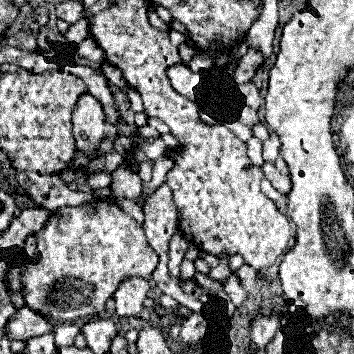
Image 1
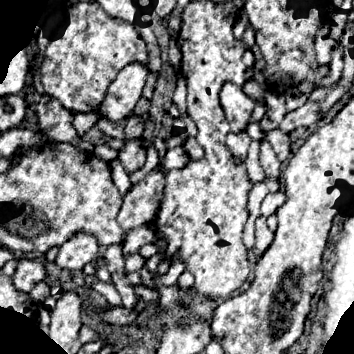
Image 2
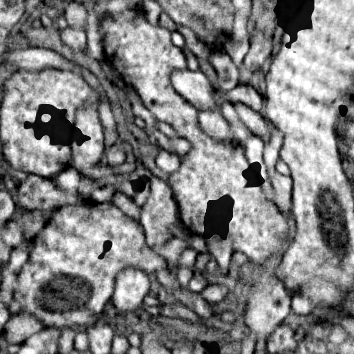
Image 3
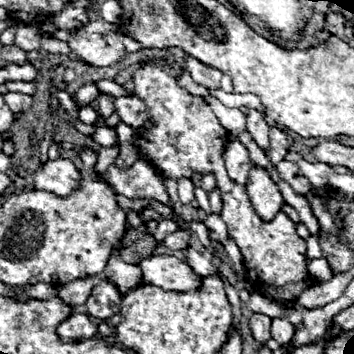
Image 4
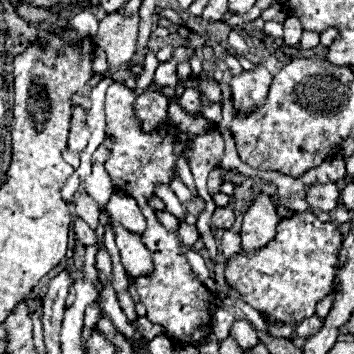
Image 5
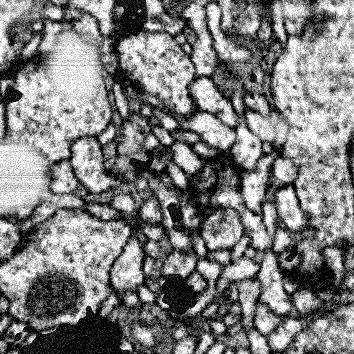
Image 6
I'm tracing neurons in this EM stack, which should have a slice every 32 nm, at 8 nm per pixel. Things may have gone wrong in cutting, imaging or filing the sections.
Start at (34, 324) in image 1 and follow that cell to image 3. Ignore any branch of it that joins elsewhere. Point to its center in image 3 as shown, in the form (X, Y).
(20, 327)

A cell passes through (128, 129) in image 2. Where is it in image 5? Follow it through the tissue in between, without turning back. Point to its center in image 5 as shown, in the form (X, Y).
(222, 218)

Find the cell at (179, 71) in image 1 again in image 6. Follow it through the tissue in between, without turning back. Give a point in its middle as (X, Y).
(203, 92)

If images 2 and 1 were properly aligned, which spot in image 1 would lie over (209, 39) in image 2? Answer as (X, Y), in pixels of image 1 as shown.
(133, 42)

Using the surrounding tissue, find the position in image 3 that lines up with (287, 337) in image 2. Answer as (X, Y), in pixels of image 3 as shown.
(353, 257)

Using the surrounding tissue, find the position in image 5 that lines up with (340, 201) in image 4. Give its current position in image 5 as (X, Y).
(94, 320)

